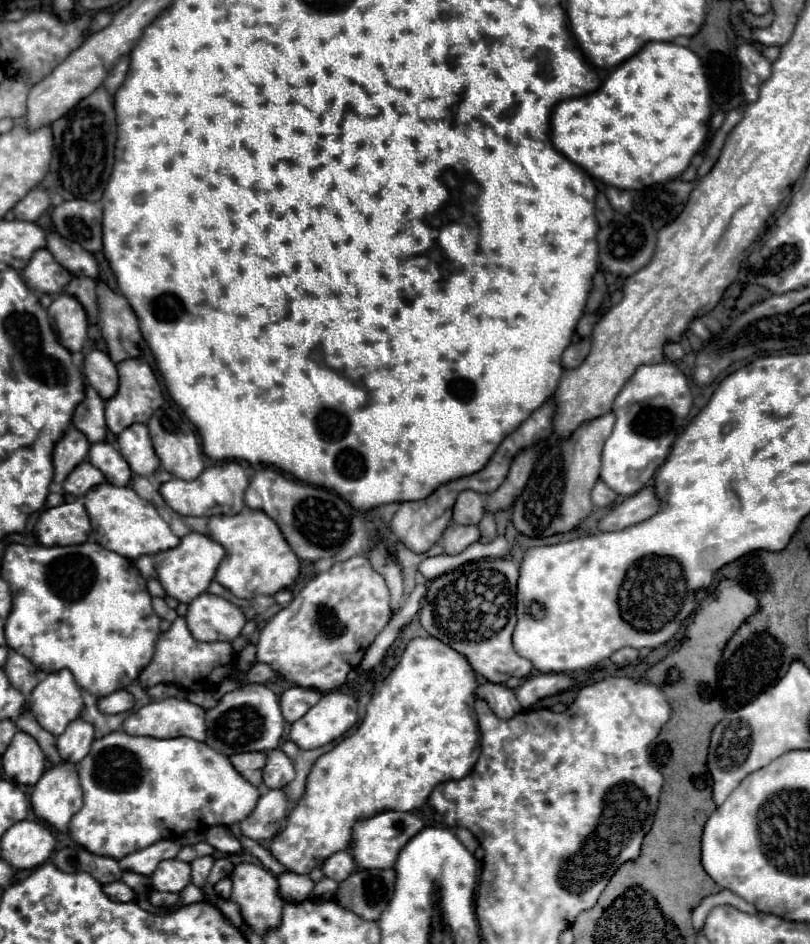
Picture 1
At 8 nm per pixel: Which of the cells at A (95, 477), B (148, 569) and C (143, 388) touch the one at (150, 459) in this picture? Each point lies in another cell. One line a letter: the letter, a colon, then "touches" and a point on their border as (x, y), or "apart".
A: apart
B: apart
C: touches (128, 426)

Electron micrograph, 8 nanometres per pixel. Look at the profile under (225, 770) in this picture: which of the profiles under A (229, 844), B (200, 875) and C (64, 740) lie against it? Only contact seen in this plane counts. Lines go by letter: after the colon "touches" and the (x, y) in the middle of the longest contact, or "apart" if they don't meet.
A: touches (217, 825)
B: apart
C: touches (88, 752)

